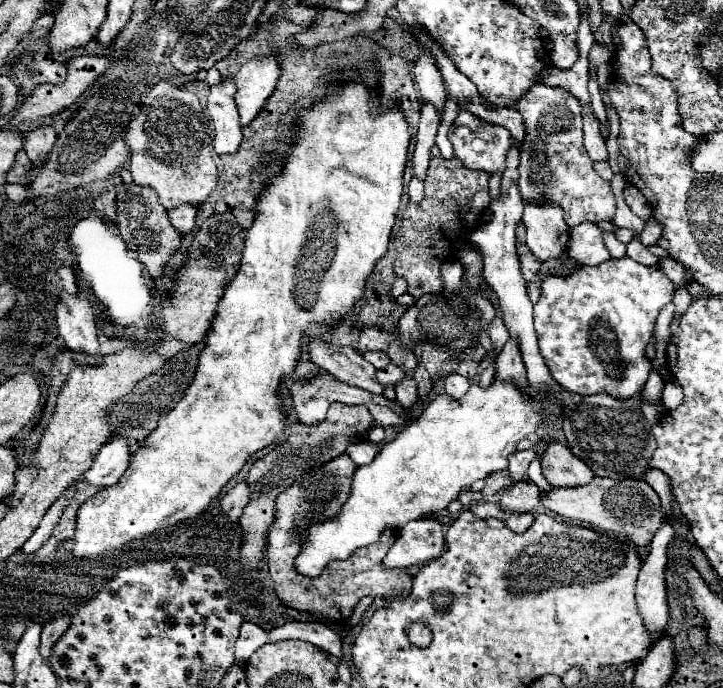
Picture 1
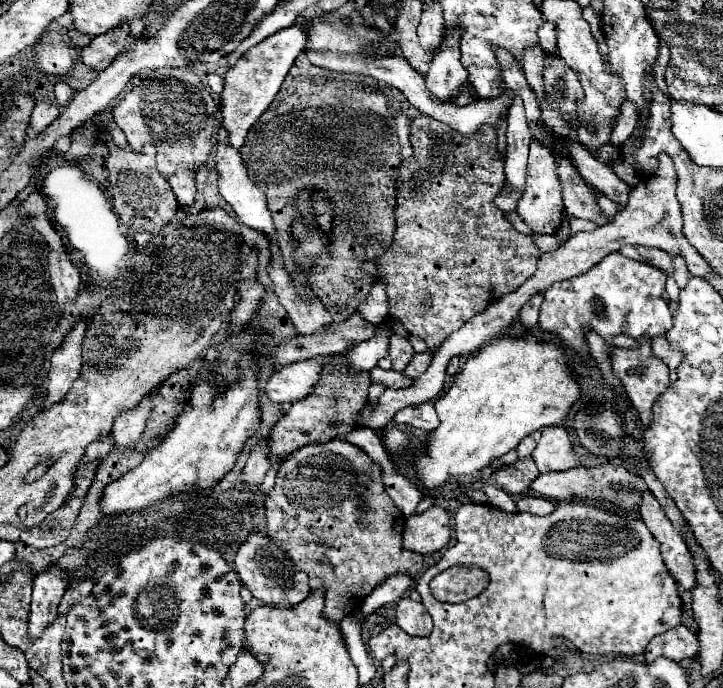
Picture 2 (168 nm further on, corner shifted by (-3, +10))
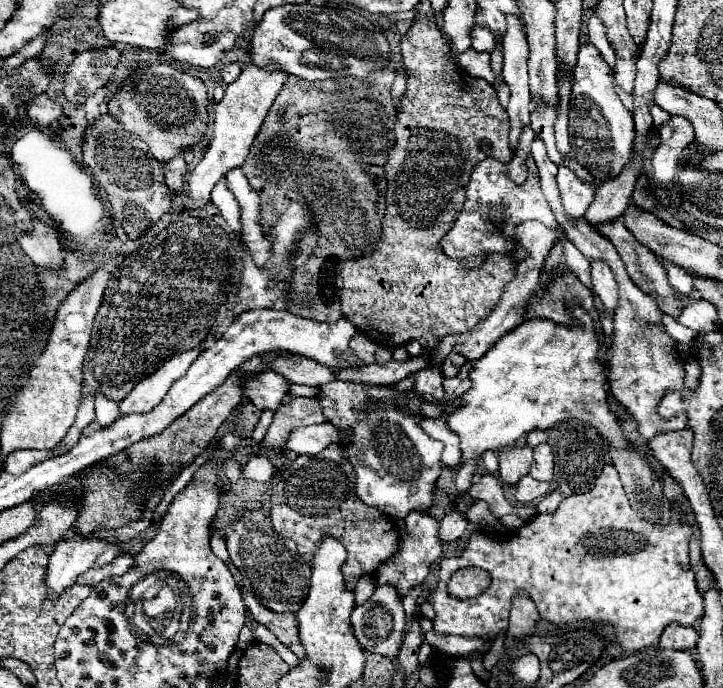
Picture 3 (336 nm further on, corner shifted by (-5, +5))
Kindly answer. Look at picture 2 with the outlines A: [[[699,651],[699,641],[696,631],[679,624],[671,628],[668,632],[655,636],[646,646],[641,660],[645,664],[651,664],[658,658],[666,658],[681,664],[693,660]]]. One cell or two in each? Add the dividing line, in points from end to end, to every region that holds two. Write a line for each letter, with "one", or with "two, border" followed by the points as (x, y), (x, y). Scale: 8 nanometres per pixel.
A: one

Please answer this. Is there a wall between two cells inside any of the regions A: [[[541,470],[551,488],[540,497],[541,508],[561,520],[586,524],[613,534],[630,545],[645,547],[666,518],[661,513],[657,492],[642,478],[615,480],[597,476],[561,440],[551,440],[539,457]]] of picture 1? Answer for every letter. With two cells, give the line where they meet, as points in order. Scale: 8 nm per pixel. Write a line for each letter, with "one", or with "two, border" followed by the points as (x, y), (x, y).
A: two, border (595, 474), (588, 482), (581, 485), (551, 487)

